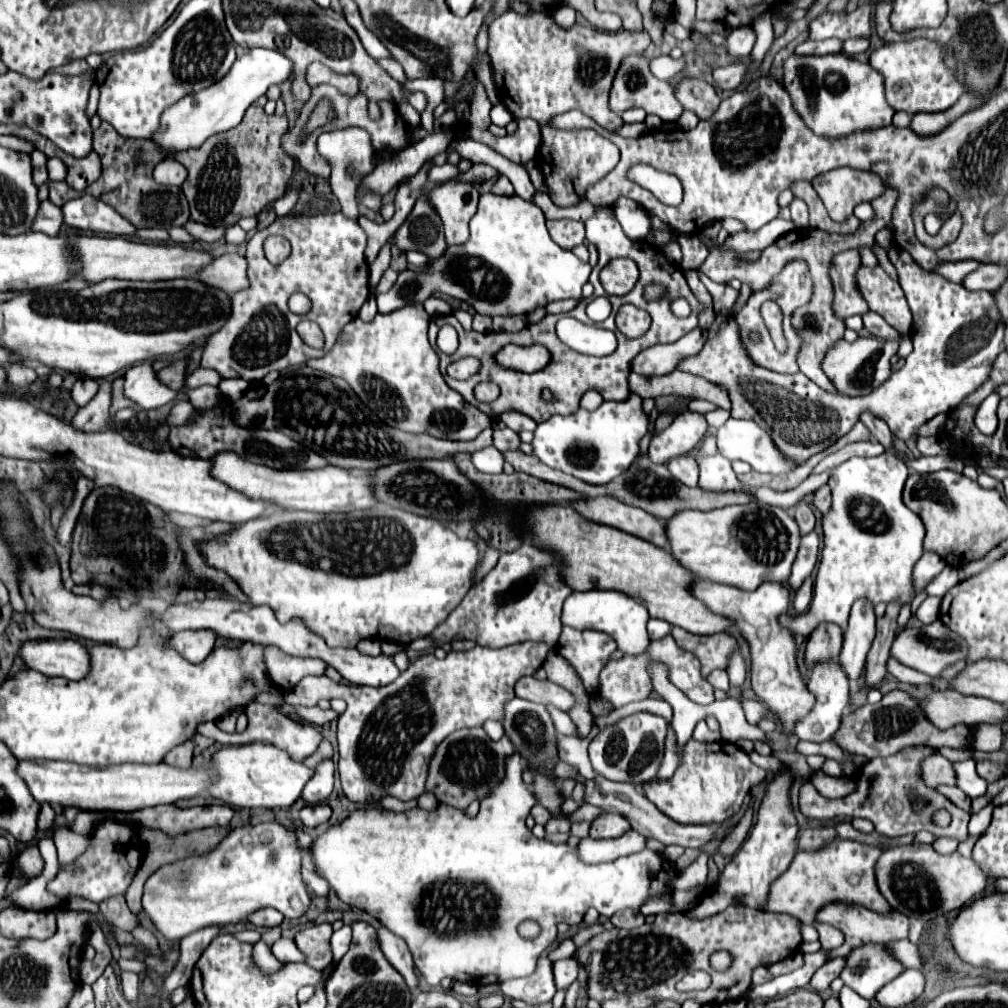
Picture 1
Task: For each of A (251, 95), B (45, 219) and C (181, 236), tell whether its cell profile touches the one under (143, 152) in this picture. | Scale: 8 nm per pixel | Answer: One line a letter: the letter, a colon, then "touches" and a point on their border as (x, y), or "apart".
A: touches (160, 146)
B: touches (53, 203)
C: touches (174, 226)

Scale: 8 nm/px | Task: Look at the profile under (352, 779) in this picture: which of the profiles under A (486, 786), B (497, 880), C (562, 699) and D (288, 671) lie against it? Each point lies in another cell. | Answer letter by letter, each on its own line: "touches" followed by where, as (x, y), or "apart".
A: touches (437, 746)
B: touches (368, 806)
C: touches (518, 680)
D: touches (303, 678)

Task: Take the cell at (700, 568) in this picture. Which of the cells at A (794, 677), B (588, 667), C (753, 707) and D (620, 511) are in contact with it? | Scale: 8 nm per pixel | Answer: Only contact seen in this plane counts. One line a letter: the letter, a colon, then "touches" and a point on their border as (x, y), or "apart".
A: touches (742, 588)
B: apart
C: apart
D: touches (667, 535)

